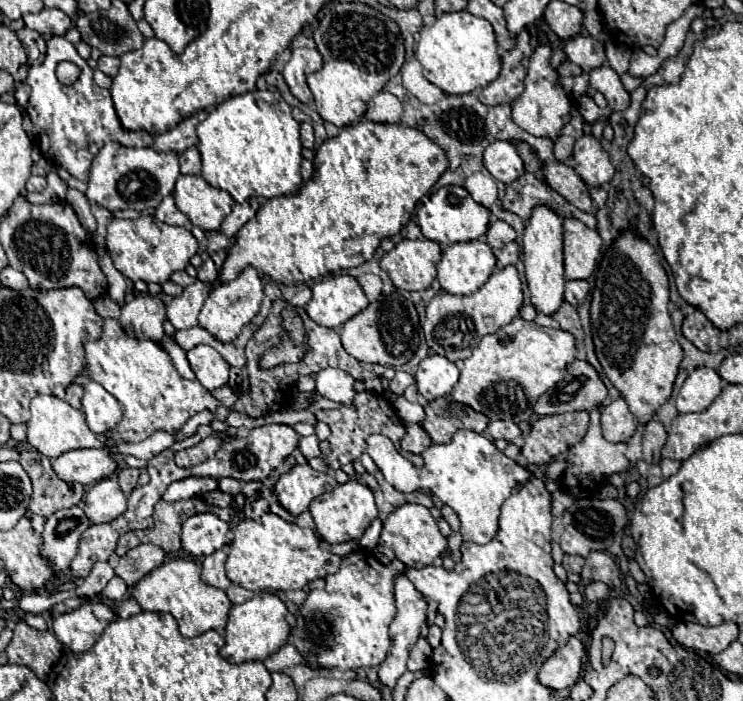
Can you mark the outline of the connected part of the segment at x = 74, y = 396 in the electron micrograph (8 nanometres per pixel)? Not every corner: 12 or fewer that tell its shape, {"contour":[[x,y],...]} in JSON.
{"contour":[[78,383],[68,385],[66,401],[72,407],[82,407],[84,387]]}

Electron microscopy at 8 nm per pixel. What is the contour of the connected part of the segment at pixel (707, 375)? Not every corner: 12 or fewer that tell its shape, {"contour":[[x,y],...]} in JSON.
{"contour":[[698,367],[676,397],[680,413],[706,411],[722,391],[714,369]]}

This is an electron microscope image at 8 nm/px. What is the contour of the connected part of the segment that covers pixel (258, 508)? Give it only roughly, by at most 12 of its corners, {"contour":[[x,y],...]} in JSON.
{"contour":[[261,497],[248,499],[242,511],[258,521],[269,512],[269,503]]}

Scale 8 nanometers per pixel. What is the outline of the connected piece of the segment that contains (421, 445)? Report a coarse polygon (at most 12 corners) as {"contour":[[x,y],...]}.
{"contour":[[418,423],[406,425],[404,451],[420,455],[432,445]]}

